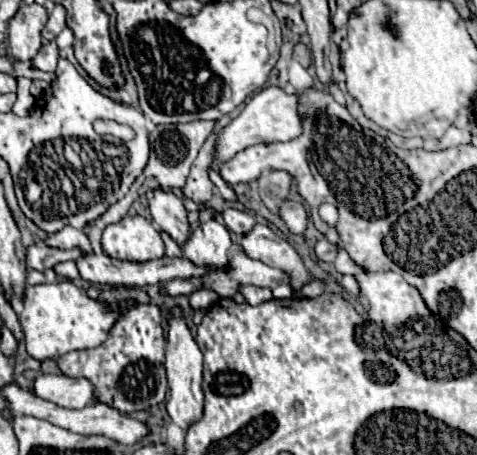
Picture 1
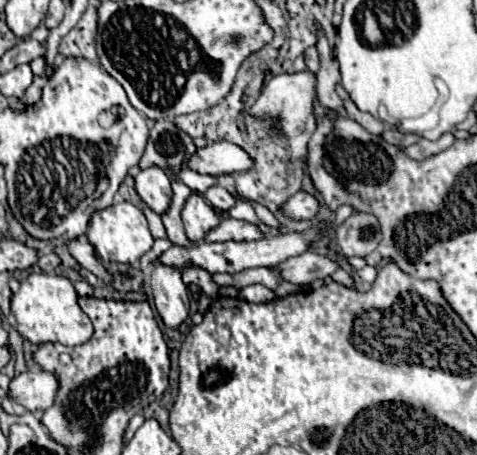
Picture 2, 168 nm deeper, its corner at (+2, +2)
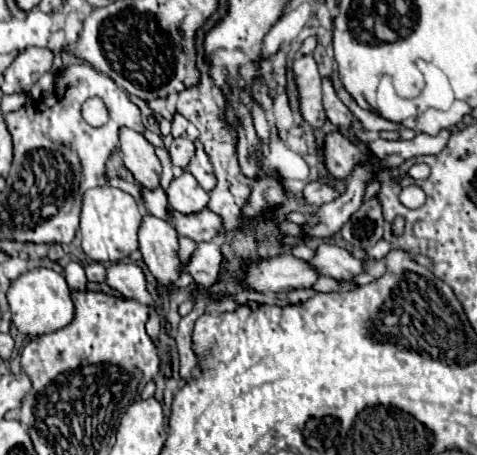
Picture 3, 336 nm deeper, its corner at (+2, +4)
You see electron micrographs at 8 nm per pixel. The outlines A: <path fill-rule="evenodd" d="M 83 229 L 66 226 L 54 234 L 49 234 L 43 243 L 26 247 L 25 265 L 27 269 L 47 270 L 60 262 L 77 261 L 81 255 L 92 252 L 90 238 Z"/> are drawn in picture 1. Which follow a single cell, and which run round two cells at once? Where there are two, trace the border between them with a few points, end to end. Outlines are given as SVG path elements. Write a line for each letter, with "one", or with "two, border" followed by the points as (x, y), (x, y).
A: two, border (43, 242), (62, 249), (76, 248), (81, 254)

